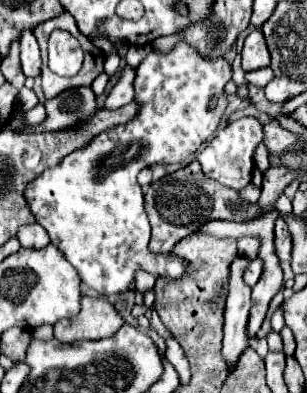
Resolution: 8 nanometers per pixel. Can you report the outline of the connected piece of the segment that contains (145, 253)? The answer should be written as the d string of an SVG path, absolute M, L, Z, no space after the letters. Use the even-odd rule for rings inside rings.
M186 41L176 43L176 47L172 47L168 53L150 51L136 69L136 117L124 125L116 125L92 137L86 147L72 151L56 167L44 171L42 175L38 175L38 179L28 183L24 199L28 203L28 209L36 217L36 223L48 231L50 241L66 255L66 261L78 271L82 283L96 289L100 295L118 295L130 291L130 285L134 285L138 271L152 273L154 277L180 279L180 275L184 275L184 269L188 269L188 261L184 257L172 253L152 253L148 249L150 223L144 211L144 195L136 177L148 165L186 161L192 153L200 149L202 143L206 143L214 135L228 105L224 87L230 79L232 67L224 57L204 57ZM188 57L196 57L190 67ZM212 95L216 95L217 105L216 109L208 111L206 105Z

